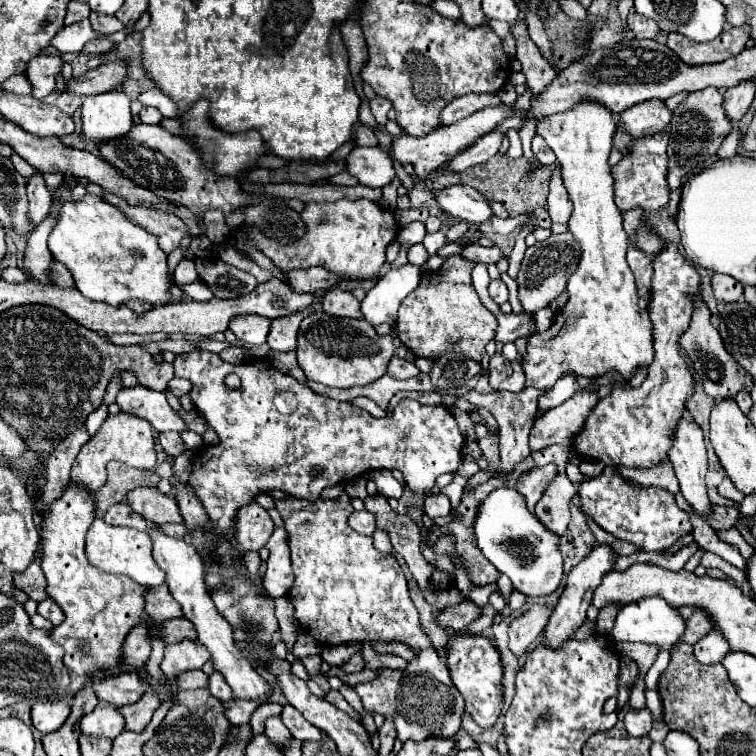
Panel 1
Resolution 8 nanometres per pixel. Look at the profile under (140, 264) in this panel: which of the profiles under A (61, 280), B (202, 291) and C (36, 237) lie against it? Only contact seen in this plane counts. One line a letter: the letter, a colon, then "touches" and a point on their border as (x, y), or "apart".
A: touches (67, 268)
B: touches (183, 292)
C: touches (53, 228)

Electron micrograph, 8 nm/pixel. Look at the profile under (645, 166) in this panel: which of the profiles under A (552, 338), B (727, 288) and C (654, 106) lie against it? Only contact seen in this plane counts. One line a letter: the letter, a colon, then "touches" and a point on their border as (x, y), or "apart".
A: touches (614, 191)
B: apart
C: touches (651, 135)

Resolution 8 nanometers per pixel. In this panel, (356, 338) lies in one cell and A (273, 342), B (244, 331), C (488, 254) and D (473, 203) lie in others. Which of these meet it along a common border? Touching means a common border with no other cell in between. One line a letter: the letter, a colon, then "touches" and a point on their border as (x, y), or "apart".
A: touches (299, 328)
B: apart
C: apart
D: apart

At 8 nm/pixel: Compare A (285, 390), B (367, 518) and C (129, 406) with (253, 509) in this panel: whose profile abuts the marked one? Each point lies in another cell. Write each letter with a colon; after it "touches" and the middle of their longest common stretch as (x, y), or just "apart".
A: touches (235, 523)
B: apart
C: apart

